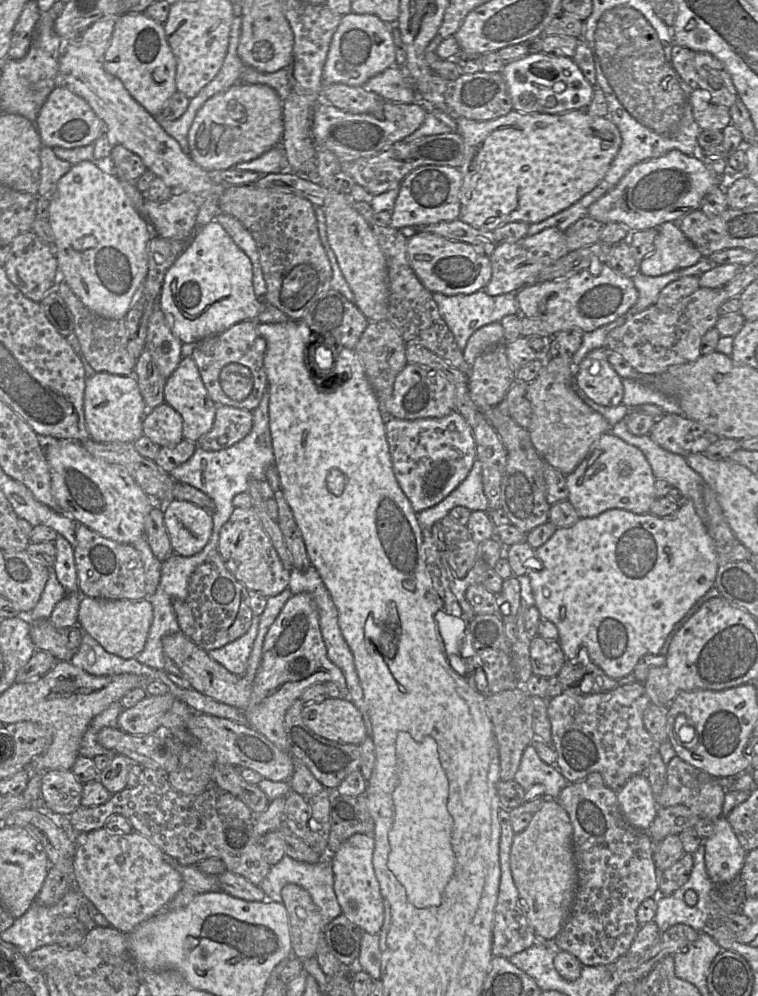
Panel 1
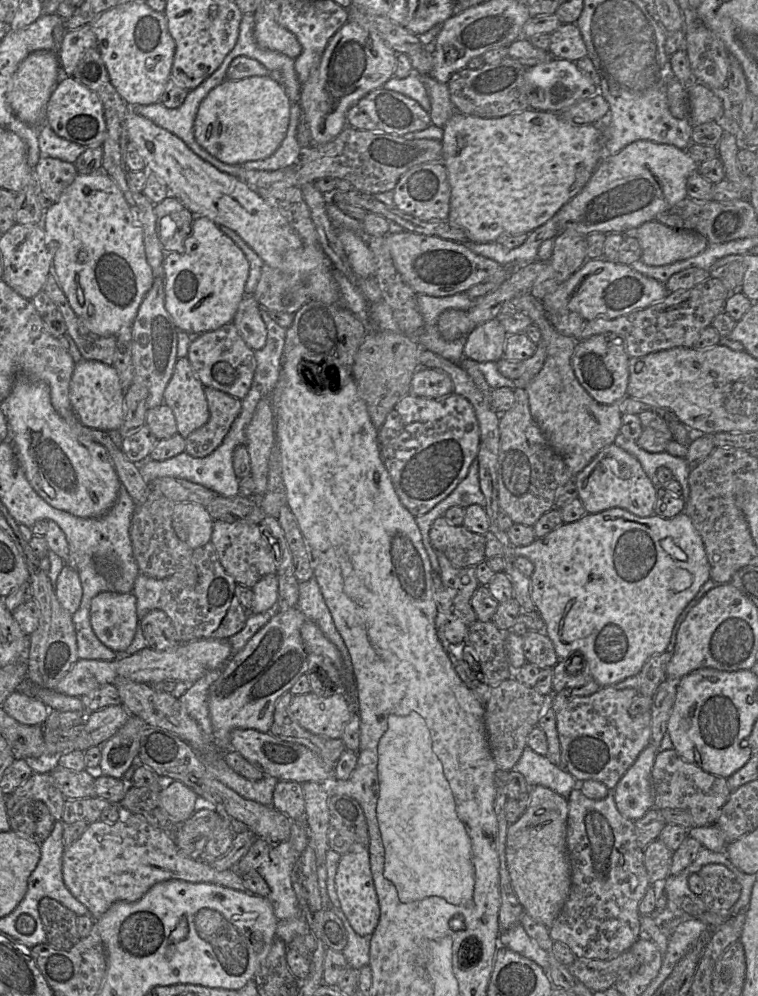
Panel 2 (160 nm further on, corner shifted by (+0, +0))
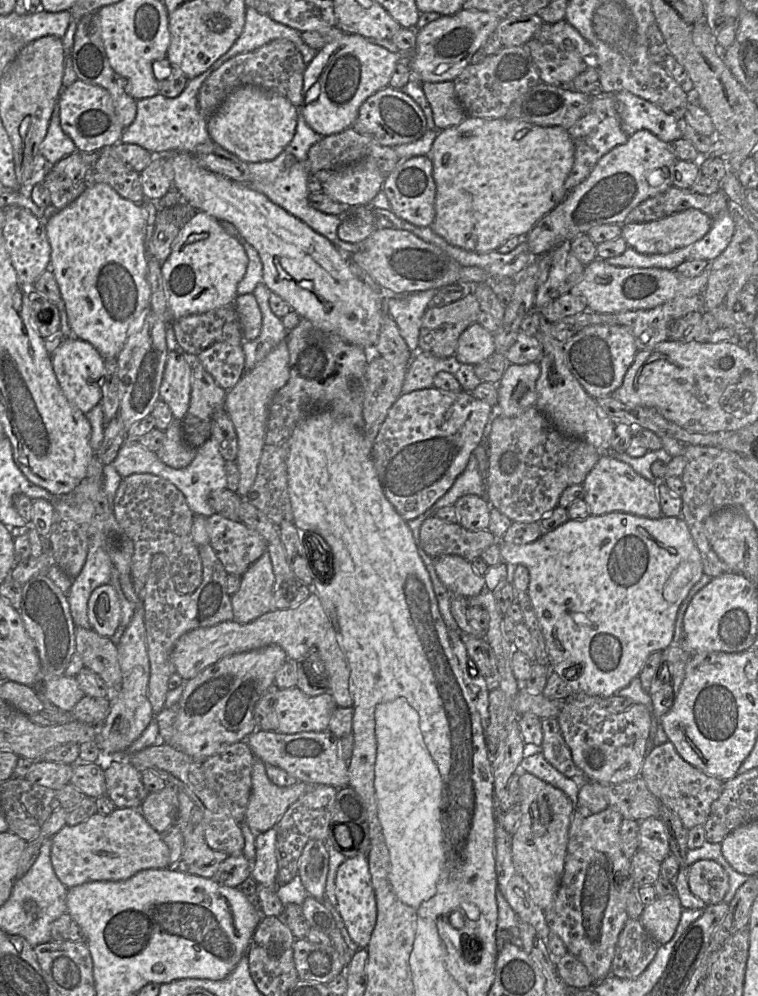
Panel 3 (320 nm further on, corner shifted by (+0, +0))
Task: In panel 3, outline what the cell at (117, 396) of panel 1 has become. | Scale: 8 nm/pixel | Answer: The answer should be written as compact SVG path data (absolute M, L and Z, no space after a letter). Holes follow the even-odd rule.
M77 337L64 338L58 348L51 353L51 360L61 390L73 406L87 414L101 403L105 359L93 345Z

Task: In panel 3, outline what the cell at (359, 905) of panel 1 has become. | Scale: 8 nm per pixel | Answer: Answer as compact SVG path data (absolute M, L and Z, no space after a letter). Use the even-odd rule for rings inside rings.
M367 857L347 858L339 866L335 879L335 896L338 911L351 939L359 948L367 948L377 920L376 897Z

